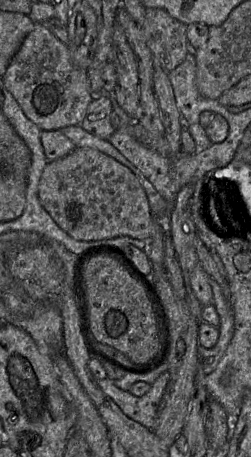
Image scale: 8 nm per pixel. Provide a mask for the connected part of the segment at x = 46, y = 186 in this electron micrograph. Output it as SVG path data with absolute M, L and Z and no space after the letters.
M77 147L62 158L48 161L39 180L38 199L41 206L48 212L55 223L70 237L78 241L113 240L113 238L118 236L129 236L135 240L146 240L153 233L153 215L150 209L148 196L139 177L111 156L92 148Z

